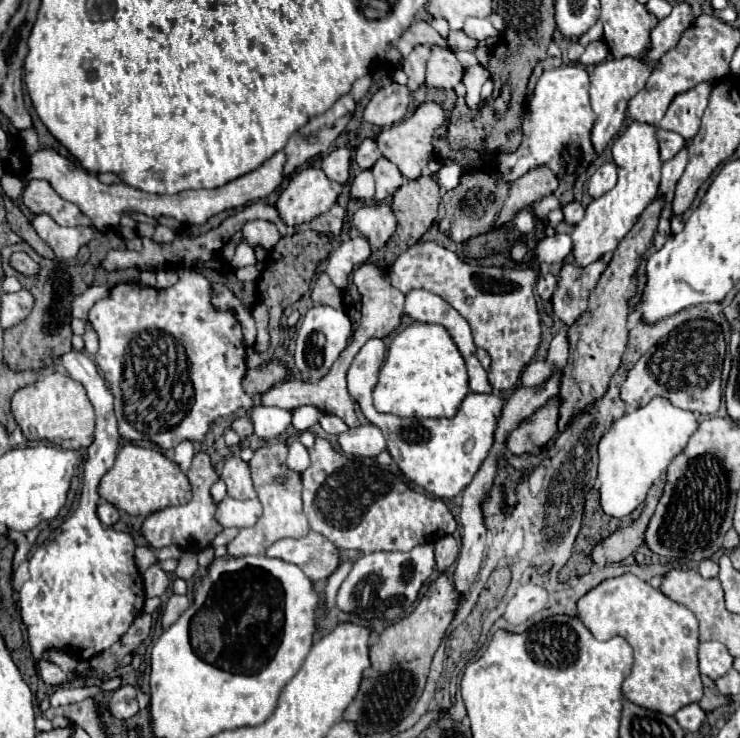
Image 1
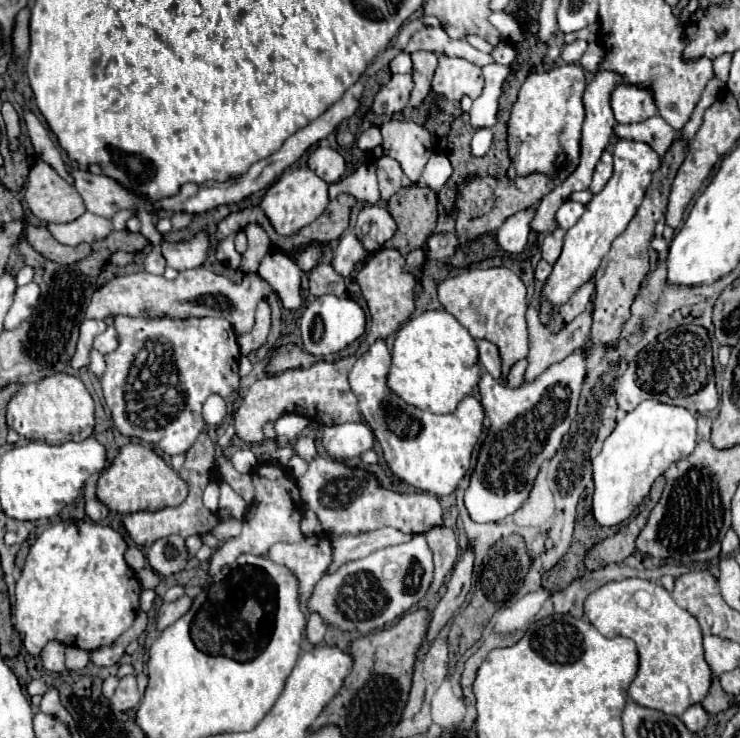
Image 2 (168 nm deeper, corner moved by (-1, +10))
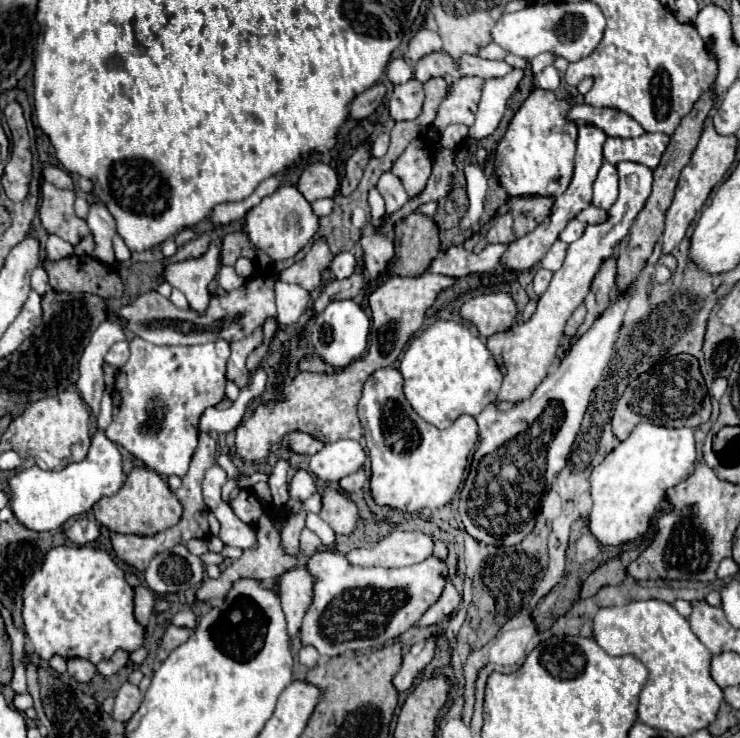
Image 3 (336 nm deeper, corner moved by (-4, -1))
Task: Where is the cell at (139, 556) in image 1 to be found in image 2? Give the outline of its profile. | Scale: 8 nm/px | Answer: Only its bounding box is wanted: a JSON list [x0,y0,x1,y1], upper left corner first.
[126,545,148,571]

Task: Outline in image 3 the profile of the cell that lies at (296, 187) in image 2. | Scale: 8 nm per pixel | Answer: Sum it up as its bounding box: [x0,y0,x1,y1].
[241,186,319,260]

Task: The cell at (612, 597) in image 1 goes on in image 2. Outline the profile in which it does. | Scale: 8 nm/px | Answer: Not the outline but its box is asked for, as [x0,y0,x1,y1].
[584,577,712,717]

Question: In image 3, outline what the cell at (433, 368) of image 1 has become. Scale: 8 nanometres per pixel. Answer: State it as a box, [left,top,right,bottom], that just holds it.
[399,320,503,428]

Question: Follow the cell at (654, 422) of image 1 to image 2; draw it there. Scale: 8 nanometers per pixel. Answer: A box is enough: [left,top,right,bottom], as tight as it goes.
[592,399,696,525]

